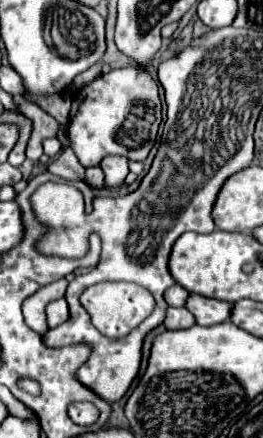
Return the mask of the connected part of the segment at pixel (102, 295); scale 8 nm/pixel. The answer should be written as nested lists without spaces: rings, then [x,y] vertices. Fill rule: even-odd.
[[[100,282],[84,290],[80,296],[80,304],[84,310],[90,314],[92,324],[108,338],[122,338],[126,336],[132,328],[136,328],[150,312],[154,310],[154,298],[152,294],[132,282]]]

